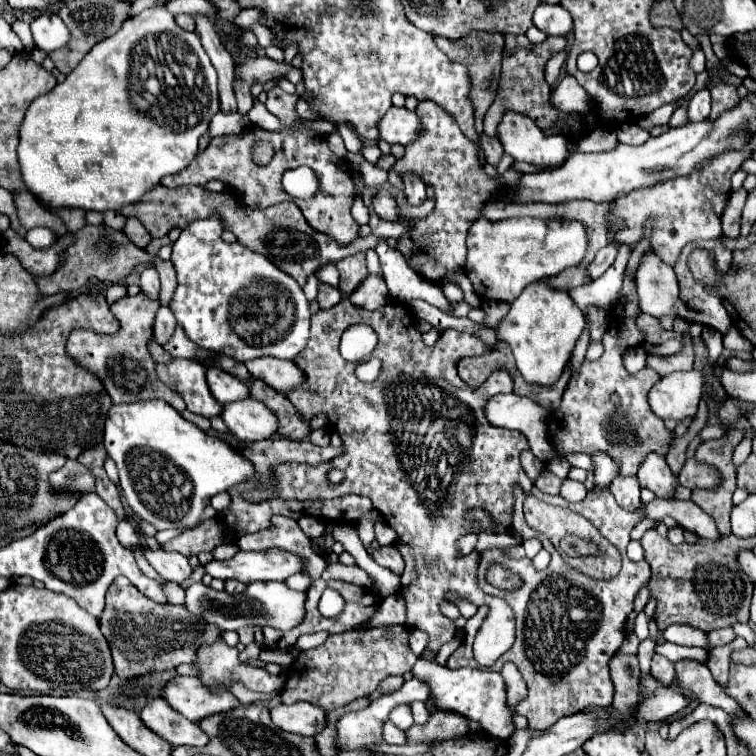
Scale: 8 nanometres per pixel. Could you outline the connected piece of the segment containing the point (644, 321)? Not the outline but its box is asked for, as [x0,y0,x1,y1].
[636,313,674,343]

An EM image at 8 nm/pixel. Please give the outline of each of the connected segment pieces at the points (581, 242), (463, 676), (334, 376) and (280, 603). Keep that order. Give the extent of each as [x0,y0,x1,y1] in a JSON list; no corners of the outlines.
[[466,217,588,303],[412,657,512,741],[288,299,532,655],[184,581,304,631]]

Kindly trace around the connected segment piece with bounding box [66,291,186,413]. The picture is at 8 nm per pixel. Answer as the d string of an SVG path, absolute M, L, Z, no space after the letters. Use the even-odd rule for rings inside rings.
M142 291L134 297L124 297L110 305L112 315L120 321L118 333L100 335L94 331L76 329L70 335L66 349L68 349L68 353L72 353L72 357L80 365L86 365L86 369L94 369L94 373L98 373L98 377L106 385L106 391L110 393L114 403L132 403L132 401L140 401L140 399L162 399L168 405L172 405L176 411L182 413L186 409L182 397L158 379L158 375L154 371L156 363L152 361L152 357L146 349L146 343L152 337L154 317L156 317L158 309L160 309L160 301L146 297L146 293L142 293Z

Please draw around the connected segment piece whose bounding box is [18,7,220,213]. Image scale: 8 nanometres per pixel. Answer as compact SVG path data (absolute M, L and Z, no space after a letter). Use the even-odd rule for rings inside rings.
M160 7L146 9L138 13L136 17L130 17L124 21L118 33L108 37L106 41L100 41L90 49L90 53L76 65L76 69L56 85L56 89L36 97L22 121L20 129L20 145L18 145L18 161L22 169L22 177L28 185L28 189L36 195L36 199L46 207L80 207L84 211L120 211L124 205L138 203L148 191L152 191L164 175L180 173L190 165L190 161L196 157L198 141L204 133L208 133L208 125L212 117L220 111L220 99L218 99L218 73L202 44L198 35L194 32L184 31L176 25L174 17L166 13ZM158 33L172 33L178 39L188 43L199 59L206 85L210 91L210 103L208 109L200 115L192 115L192 105L188 113L188 129L186 131L172 131L170 127L154 123L152 117L138 111L130 99L128 93L128 81L130 81L130 67L132 67L132 49L134 45L148 37Z

